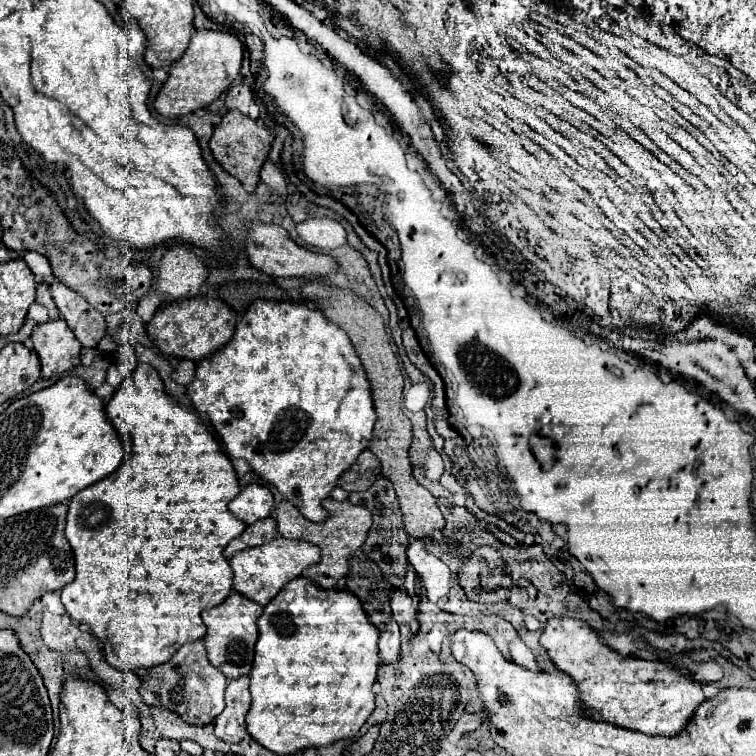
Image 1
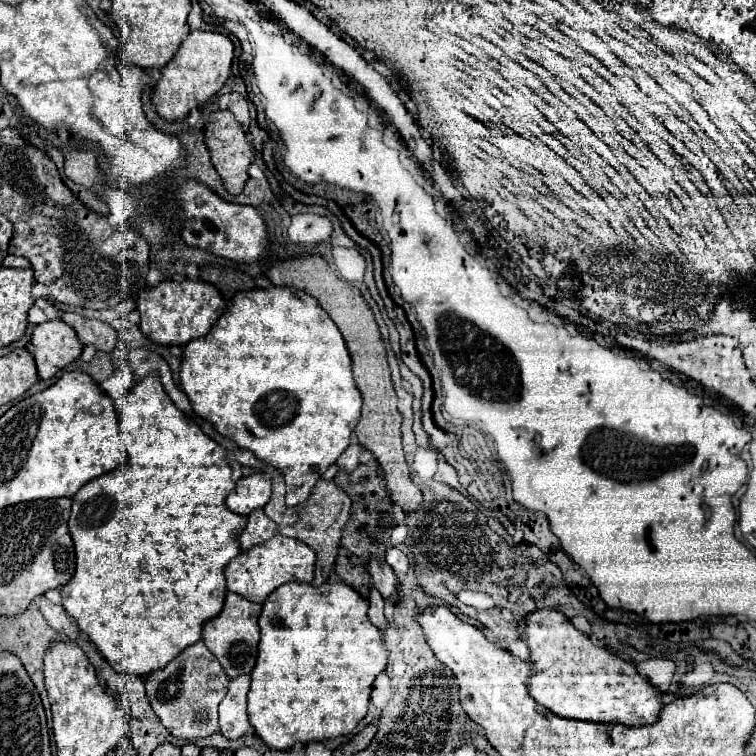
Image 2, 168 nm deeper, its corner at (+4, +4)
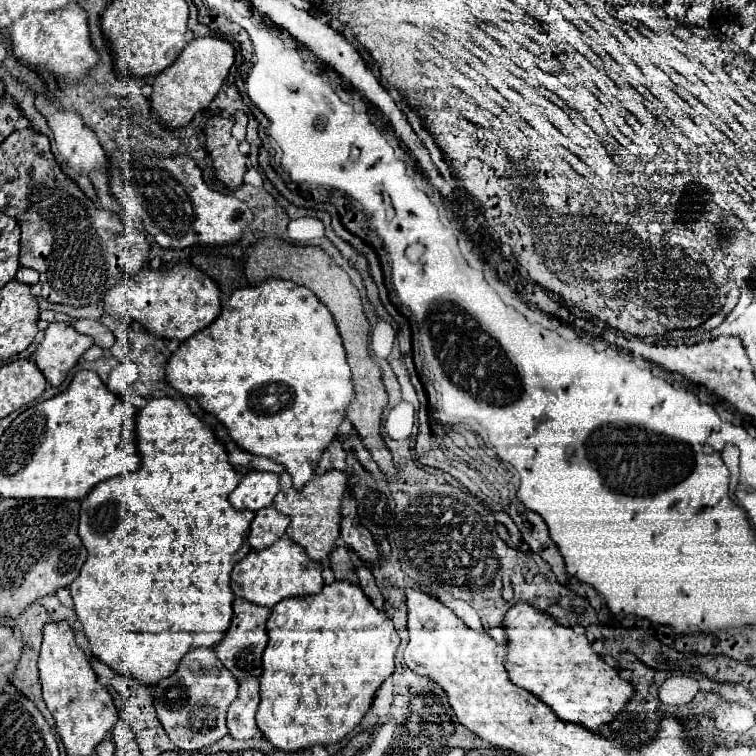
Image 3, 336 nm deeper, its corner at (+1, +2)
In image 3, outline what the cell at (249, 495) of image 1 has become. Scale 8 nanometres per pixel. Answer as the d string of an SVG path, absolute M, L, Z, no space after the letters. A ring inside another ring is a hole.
M250 472L246 474L238 488L228 496L234 510L260 510L272 506L278 492L278 474L274 472Z

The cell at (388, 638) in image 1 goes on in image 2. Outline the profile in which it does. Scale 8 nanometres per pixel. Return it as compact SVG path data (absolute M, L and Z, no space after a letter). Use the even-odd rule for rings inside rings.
M371 588L369 592L369 620L379 628L385 630L387 628L387 620L385 620L385 600L379 594L377 588Z

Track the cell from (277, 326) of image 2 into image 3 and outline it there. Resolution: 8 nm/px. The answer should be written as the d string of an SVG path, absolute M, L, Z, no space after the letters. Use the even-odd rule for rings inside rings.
M280 278L236 290L222 306L214 324L182 342L170 356L166 380L178 392L196 398L206 412L214 414L240 448L284 466L296 490L316 476L318 462L324 450L338 438L346 406L354 400L350 366L330 310L308 288Z

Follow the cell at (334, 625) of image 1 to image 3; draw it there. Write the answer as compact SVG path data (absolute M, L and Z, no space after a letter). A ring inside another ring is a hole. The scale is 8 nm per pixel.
M332 582L320 594L286 598L272 608L268 618L268 646L262 654L260 706L256 724L262 734L284 752L298 752L314 744L336 744L350 734L364 714L378 686L394 672L394 650L400 638L392 620L376 610L366 594L350 582Z

